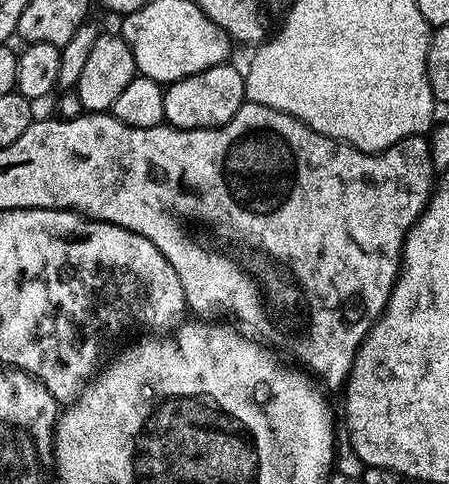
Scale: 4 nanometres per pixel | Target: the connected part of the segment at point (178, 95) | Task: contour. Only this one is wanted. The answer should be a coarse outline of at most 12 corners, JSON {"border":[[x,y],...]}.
{"border":[[211,67],[164,87],[164,123],[225,127],[244,76]]}

